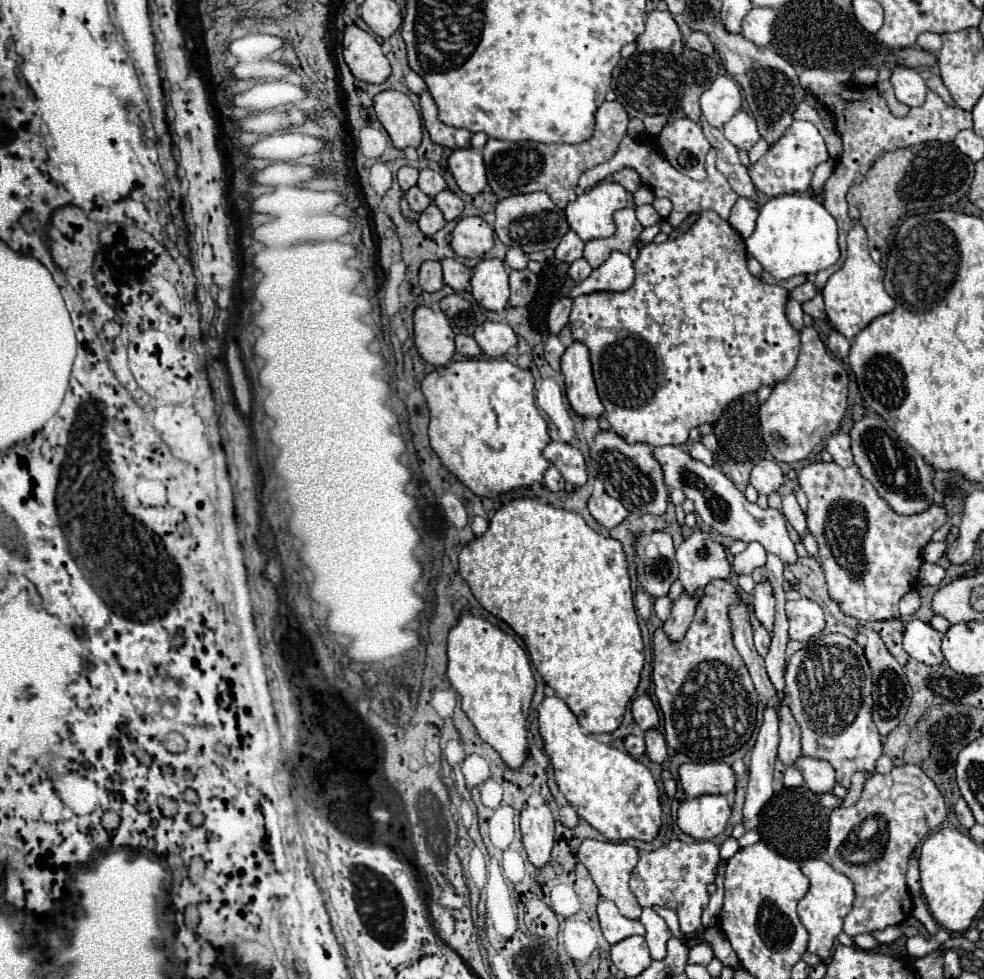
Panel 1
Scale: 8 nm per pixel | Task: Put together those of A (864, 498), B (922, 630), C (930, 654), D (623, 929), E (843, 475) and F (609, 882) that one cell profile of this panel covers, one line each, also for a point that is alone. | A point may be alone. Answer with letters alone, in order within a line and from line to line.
A E
B C
D
F

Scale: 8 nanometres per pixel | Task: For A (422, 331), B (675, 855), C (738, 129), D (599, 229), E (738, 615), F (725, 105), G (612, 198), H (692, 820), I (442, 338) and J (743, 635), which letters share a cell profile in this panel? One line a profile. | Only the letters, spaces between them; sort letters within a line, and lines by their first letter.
A I
B
C
D G
E J
F
H

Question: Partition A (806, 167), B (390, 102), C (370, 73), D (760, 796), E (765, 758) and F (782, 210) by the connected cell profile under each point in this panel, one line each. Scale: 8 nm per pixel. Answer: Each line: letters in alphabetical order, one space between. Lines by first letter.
A
B
C
D E
F

